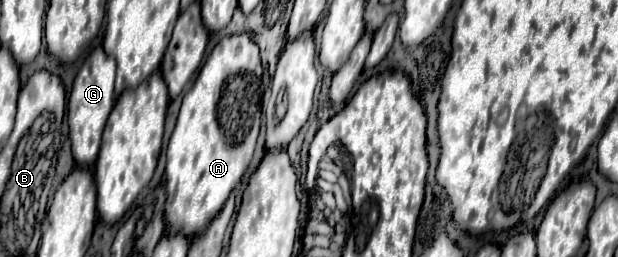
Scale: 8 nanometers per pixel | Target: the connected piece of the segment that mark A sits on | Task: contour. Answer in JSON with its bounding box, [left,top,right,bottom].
[164,34,260,234]

